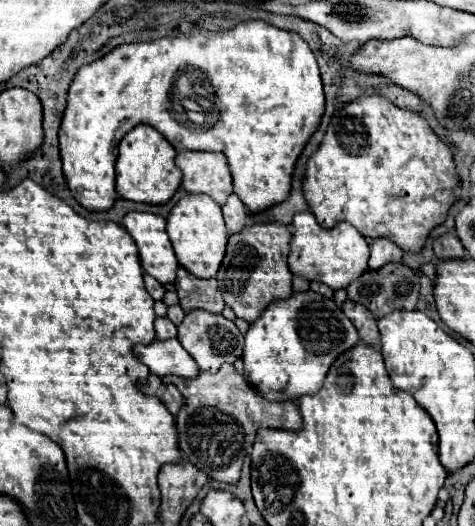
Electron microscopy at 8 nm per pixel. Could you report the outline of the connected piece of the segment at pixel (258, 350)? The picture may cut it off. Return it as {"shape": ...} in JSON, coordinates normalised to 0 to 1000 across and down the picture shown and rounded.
{"shape":[[[657,549],[615,557],[606,568],[573,572],[568,584],[552,591],[552,603],[543,603],[518,629],[509,671],[514,717],[547,743],[552,755],[568,762],[623,762],[644,747],[665,747],[678,736],[699,686],[728,663],[745,660],[754,648],[758,641],[749,622],[733,603],[724,603],[703,568],[686,568],[674,557],[661,557]]]}

